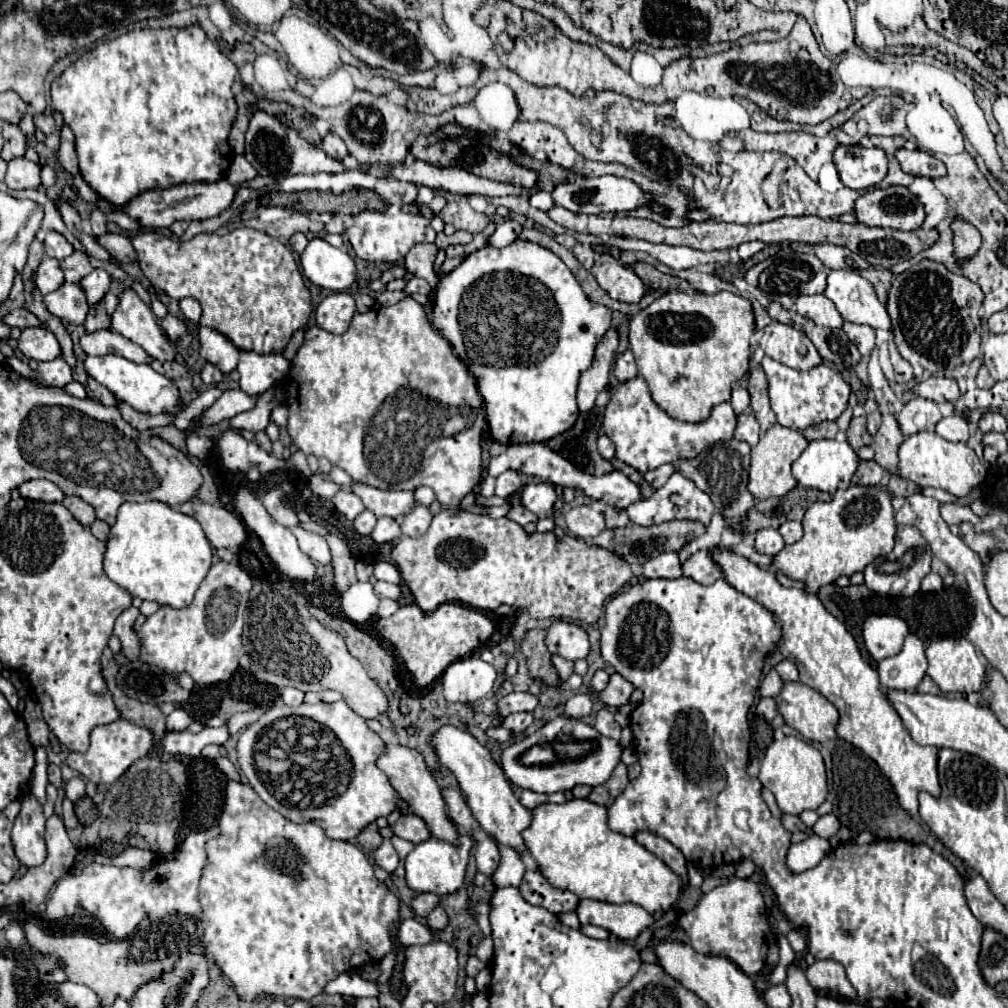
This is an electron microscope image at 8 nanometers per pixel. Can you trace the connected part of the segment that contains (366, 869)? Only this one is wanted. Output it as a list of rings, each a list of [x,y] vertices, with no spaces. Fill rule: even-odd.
[[[244,782],[226,784],[224,810],[218,820],[220,834],[206,842],[208,862],[200,882],[204,910],[204,946],[214,956],[222,974],[232,982],[240,1000],[260,994],[310,1000],[344,972],[354,972],[368,962],[380,962],[392,952],[390,932],[398,932],[398,898],[374,876],[368,856],[354,844],[330,840],[314,822],[294,824],[274,812]]]

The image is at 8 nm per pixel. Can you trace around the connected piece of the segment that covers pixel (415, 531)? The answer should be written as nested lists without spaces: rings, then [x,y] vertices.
[[[416,506],[414,512],[410,512],[408,516],[404,516],[404,520],[400,522],[400,530],[402,530],[402,536],[410,536],[410,538],[418,538],[418,536],[424,536],[428,526],[432,522],[432,514],[426,506]]]

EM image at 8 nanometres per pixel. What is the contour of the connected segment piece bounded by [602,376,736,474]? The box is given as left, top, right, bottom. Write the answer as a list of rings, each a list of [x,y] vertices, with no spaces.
[[[636,376],[632,380],[618,384],[618,388],[614,390],[606,406],[602,428],[616,444],[616,458],[620,458],[622,462],[630,464],[640,474],[644,474],[662,464],[672,464],[674,460],[694,458],[706,446],[712,446],[722,440],[730,440],[736,428],[736,414],[730,402],[722,402],[712,408],[708,420],[704,422],[696,422],[696,424],[680,422],[676,418],[670,418],[662,408],[656,406],[656,402],[648,392],[646,380],[642,376]]]

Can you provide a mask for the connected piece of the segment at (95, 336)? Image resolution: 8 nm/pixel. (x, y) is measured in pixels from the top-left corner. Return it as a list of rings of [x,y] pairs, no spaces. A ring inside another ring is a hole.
[[[98,330],[98,332],[92,332],[92,334],[86,332],[86,334],[80,338],[80,346],[82,346],[82,350],[84,350],[88,356],[120,354],[120,356],[124,356],[126,360],[140,362],[140,364],[146,364],[146,362],[152,360],[152,358],[150,358],[142,348],[138,348],[134,342],[126,340],[124,336],[112,334],[110,330]]]

